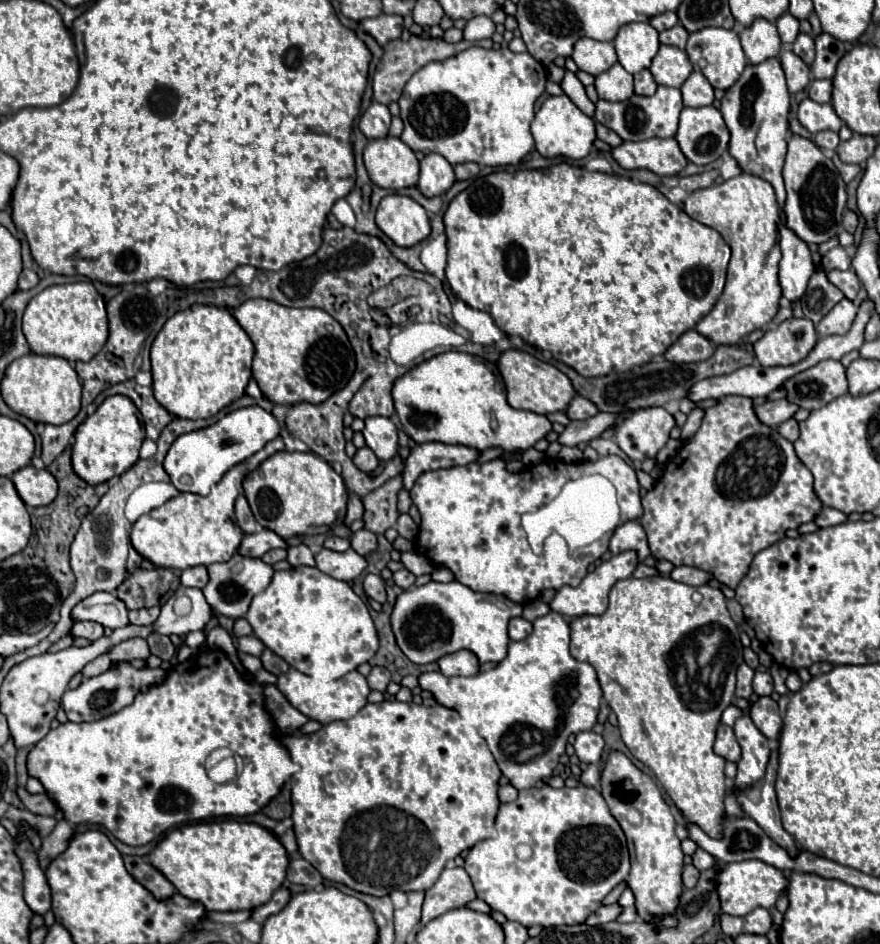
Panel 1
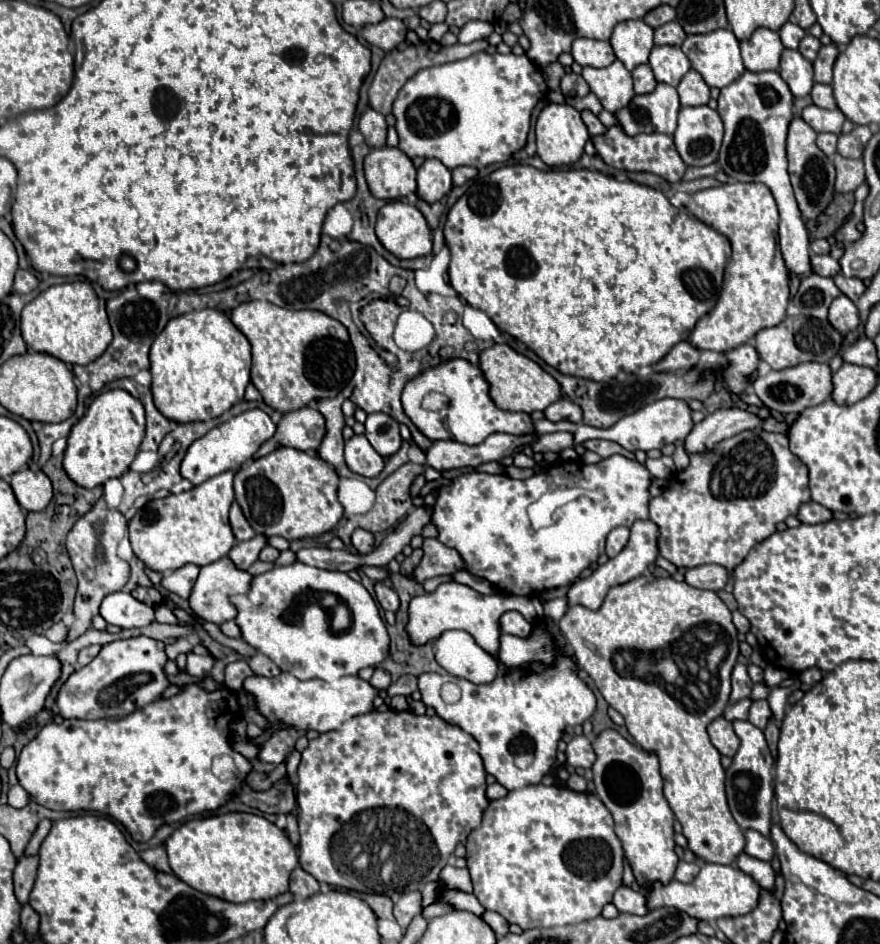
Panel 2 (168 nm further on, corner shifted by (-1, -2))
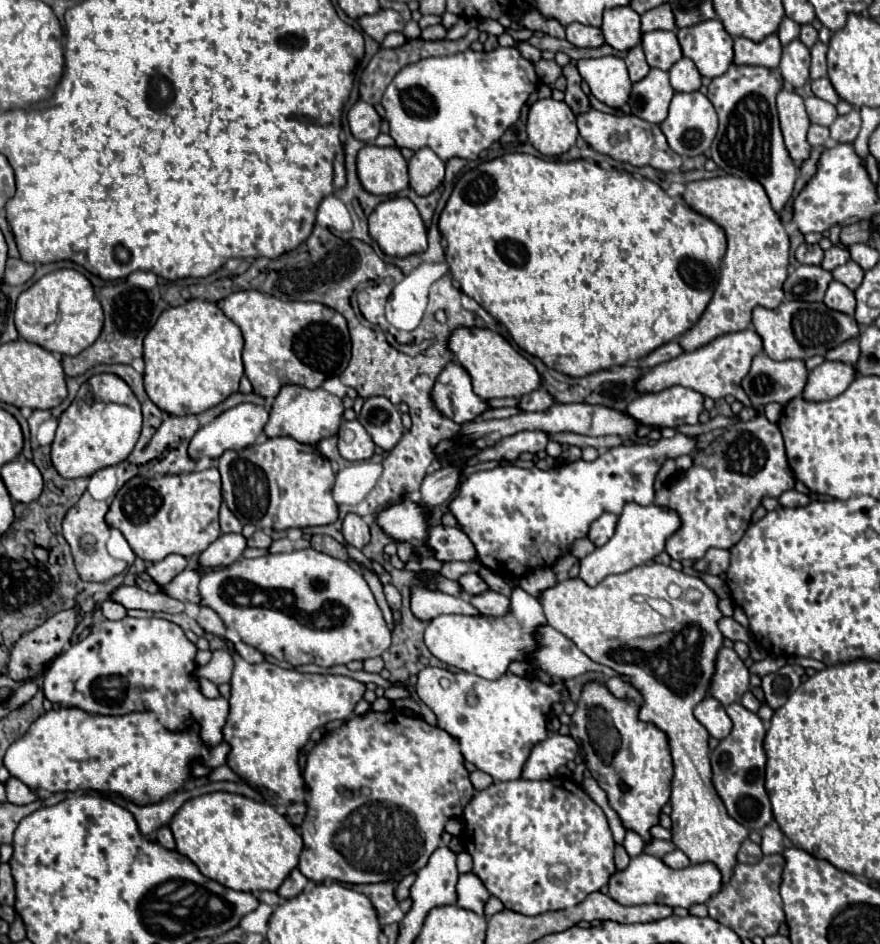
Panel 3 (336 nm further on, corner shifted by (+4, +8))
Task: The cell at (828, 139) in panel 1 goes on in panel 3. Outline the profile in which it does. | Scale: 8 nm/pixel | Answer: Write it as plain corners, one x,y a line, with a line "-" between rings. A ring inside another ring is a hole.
811,125
807,133
807,141
817,147
817,145
827,145
829,143
829,129
823,125

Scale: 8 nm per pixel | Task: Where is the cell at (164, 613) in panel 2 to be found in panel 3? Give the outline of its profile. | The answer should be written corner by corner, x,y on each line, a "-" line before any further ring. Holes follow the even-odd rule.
233,653
235,669
229,681
231,697
229,697
229,715
227,725
223,727
223,741
229,743
231,751
227,755
227,765
237,773
251,789
255,789
267,803
271,805
291,805
305,801
307,797
307,783
303,781
301,767
299,767
299,753
309,741
313,729
333,721
333,719
347,719
353,715
355,705
361,701
365,693
365,685
341,677
341,675
309,675
299,673
293,669
283,669
269,661
259,665
251,665

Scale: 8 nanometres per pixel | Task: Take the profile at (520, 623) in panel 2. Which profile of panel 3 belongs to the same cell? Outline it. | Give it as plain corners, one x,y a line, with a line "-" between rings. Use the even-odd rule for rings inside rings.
487,589
481,595
471,595
469,603
473,607
477,607
479,613
483,613
483,615
501,617
501,615
505,615
509,611
509,597
505,597
505,595
497,593
497,591
491,591
491,589

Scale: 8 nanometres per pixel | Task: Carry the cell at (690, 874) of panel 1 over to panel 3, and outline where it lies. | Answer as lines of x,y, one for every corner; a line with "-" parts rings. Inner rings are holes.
679,849
667,853
667,855
663,857
663,863
665,863
667,867
671,867
671,869
685,869
685,867
691,865
689,859
687,859
687,855
685,855
683,851
679,851

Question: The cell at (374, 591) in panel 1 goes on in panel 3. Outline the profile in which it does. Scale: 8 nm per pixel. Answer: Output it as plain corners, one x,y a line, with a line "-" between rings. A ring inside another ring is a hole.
385,585
383,591
385,591
385,597
387,597
389,607
395,609
395,611
399,611
401,609
401,595
399,595
399,591
393,585

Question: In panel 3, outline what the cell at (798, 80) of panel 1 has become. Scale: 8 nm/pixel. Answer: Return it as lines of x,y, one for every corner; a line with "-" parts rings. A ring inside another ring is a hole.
799,39
785,45
783,59
779,65
785,83
789,83
791,87
803,87
809,81
809,63
811,63
809,49

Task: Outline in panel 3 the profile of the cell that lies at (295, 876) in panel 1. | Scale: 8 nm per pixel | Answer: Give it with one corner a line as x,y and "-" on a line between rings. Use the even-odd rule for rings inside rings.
293,869
291,875
283,881
283,885
277,889
277,895
279,895
283,901
285,901
285,899
291,899
291,897
299,895
305,885
307,885
307,879
301,875
299,869

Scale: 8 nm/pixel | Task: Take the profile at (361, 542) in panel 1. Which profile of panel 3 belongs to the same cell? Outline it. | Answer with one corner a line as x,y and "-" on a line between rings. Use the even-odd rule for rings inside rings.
349,513
343,521
343,537
347,545
363,549
369,543
369,525
355,513

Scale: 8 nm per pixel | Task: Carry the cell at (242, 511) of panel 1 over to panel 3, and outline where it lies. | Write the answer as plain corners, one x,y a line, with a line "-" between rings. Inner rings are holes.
221,505
219,513
219,523
221,523
221,533
241,533
243,525
237,521
237,517
227,509
227,505

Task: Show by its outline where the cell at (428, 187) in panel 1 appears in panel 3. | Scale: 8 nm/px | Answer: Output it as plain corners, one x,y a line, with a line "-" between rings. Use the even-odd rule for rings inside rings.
427,147
415,151
409,159
409,187
419,193
427,195
433,193
445,175
445,163

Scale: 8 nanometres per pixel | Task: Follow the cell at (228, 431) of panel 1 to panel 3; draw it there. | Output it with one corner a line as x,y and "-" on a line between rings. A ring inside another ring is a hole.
253,403
235,405
235,407
227,409
225,413
221,413
219,417
215,417
211,423
207,423
205,427
201,427
195,433
195,437
191,439
191,445
189,445
189,455
191,455
191,459
199,459
203,455
219,459
221,453
227,451
227,449
235,449
235,451
245,449
245,447
255,443
255,439
263,431
267,419
269,419
269,413
259,405
253,405

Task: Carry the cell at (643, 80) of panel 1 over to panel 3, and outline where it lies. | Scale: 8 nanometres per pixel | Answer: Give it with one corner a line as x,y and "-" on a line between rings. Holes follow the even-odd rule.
637,45
635,49
631,49
631,51
627,53
625,63
627,63
627,69
629,69
629,75
631,75
631,81
633,81
633,83
641,81
641,79
649,73
649,69
651,69
651,67
647,65
647,61
645,61
645,53
643,53
641,45

